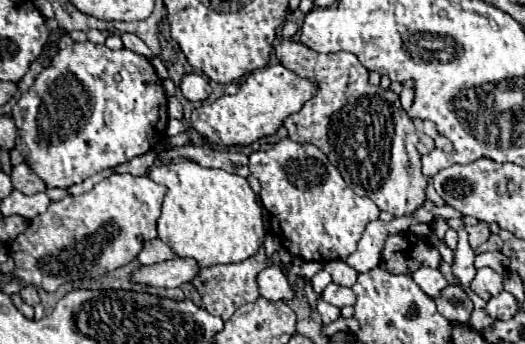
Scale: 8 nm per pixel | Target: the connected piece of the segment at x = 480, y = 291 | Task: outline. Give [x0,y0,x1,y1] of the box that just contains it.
[472,267,502,301]

